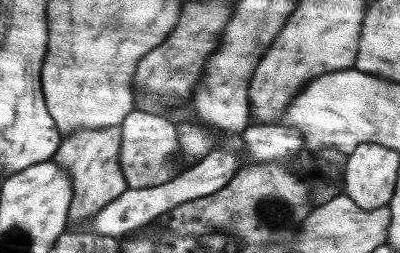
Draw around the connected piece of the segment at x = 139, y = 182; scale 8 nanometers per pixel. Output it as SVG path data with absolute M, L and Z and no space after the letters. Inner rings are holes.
M134 109L121 127L123 128L123 145L119 164L130 189L160 186L172 182L188 170L187 159L179 144L178 128L170 120Z

